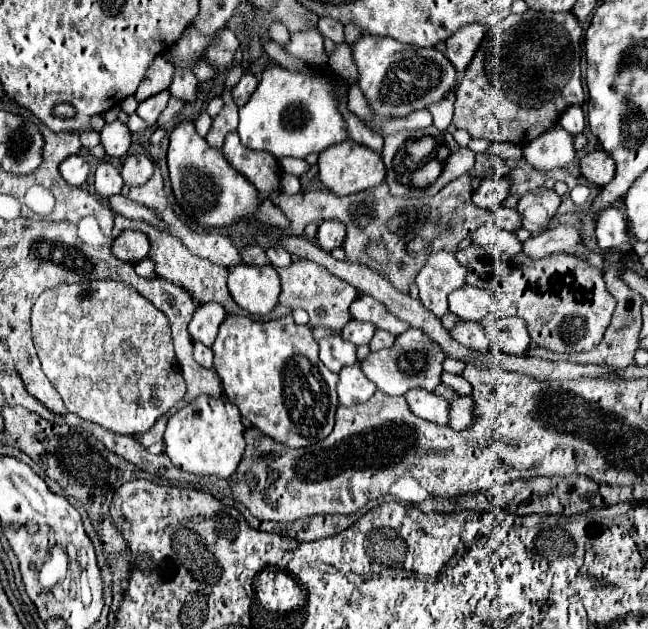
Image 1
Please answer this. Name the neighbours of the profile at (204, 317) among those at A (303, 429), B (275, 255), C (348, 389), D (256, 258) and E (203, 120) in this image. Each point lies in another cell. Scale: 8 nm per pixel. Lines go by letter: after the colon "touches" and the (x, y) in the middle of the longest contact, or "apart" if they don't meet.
A: touches (217, 330)
B: apart
C: apart
D: apart
E: apart

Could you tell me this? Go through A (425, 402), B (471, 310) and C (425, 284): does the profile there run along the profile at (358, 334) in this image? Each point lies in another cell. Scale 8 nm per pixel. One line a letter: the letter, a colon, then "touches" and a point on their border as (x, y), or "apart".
A: apart
B: apart
C: apart

